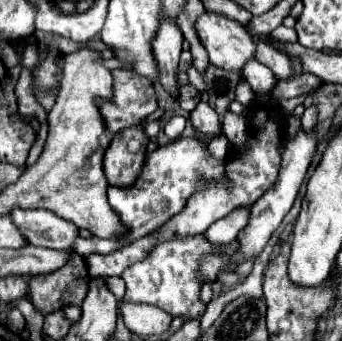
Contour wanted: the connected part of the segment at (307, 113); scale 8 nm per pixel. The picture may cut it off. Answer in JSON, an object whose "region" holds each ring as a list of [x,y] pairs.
{"region":[[[313,104],[309,109],[306,109],[301,117],[302,129],[309,131],[315,127],[317,123],[317,109]]]}

